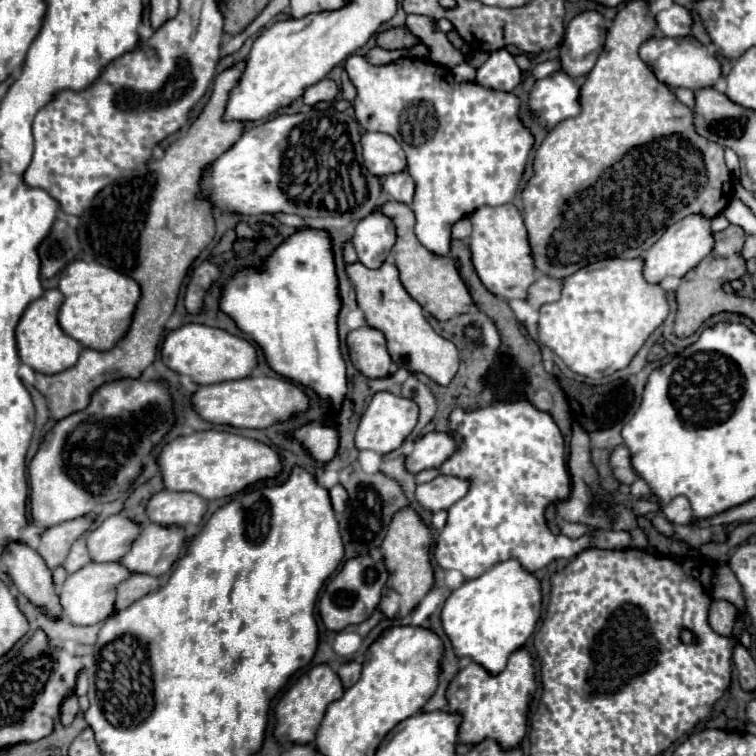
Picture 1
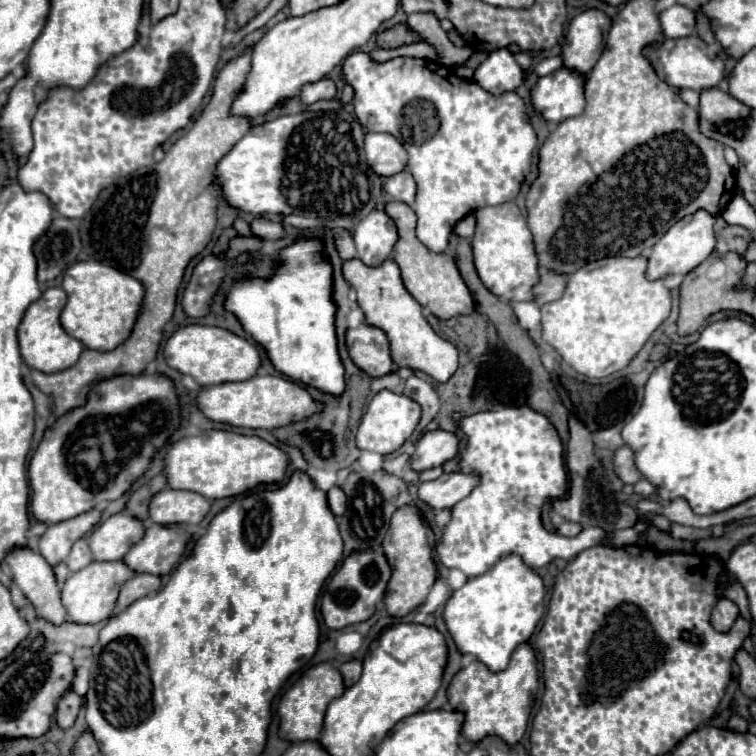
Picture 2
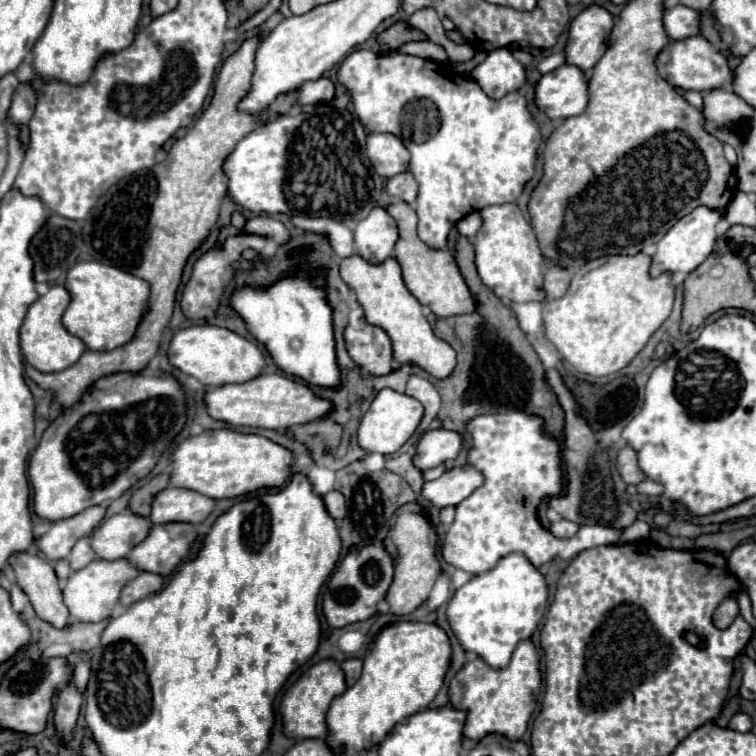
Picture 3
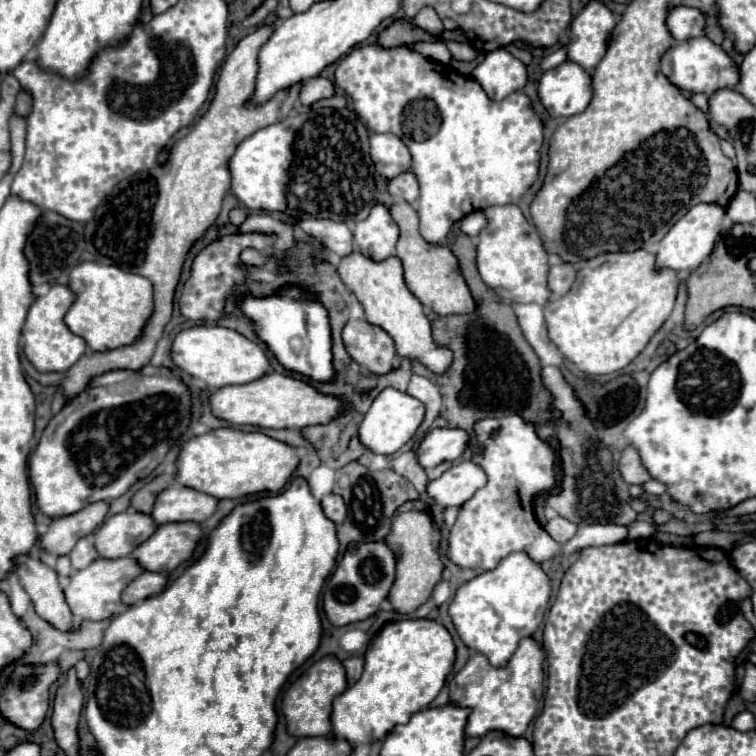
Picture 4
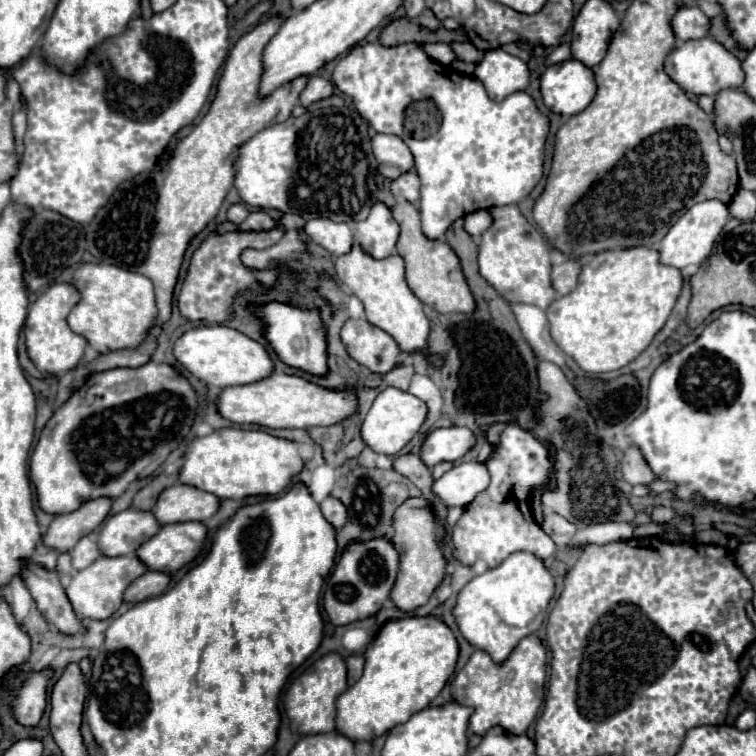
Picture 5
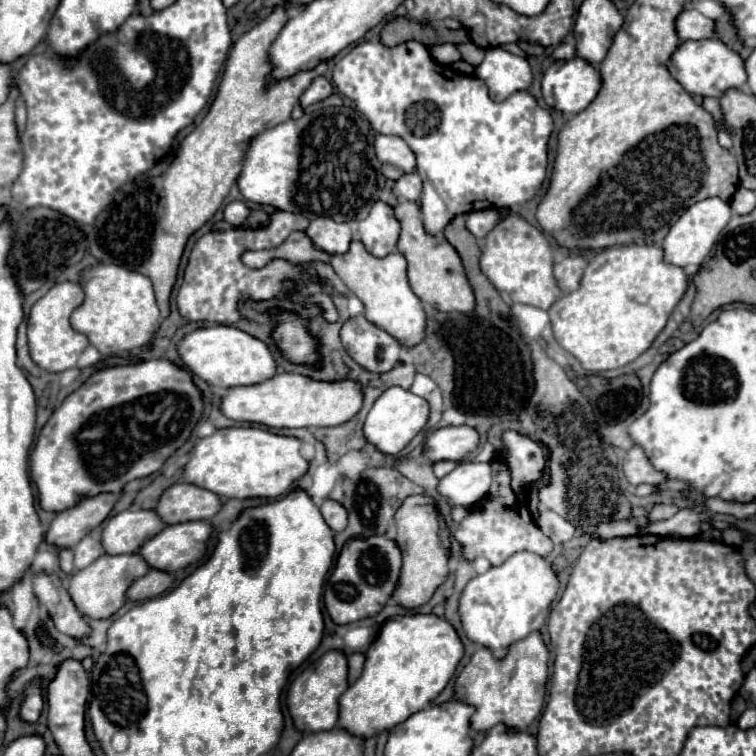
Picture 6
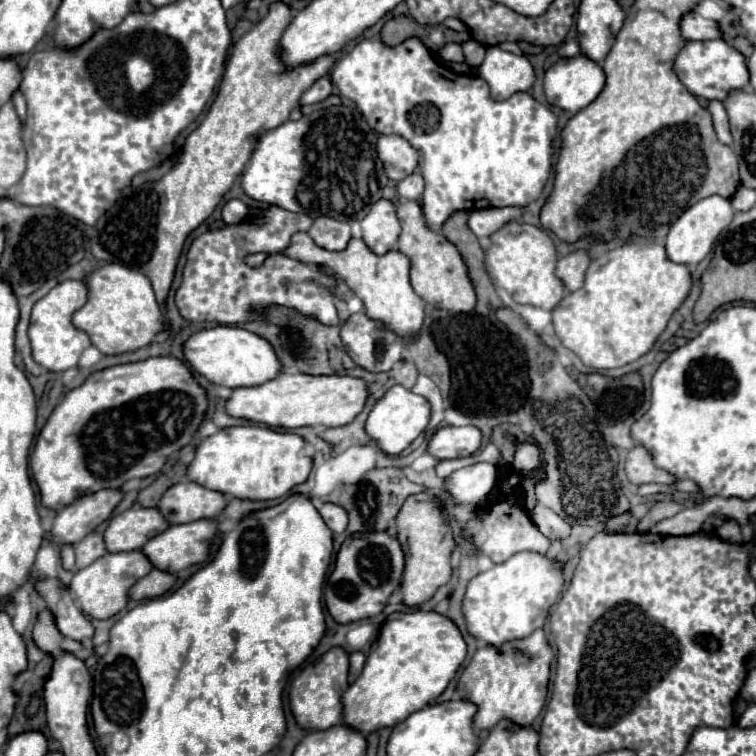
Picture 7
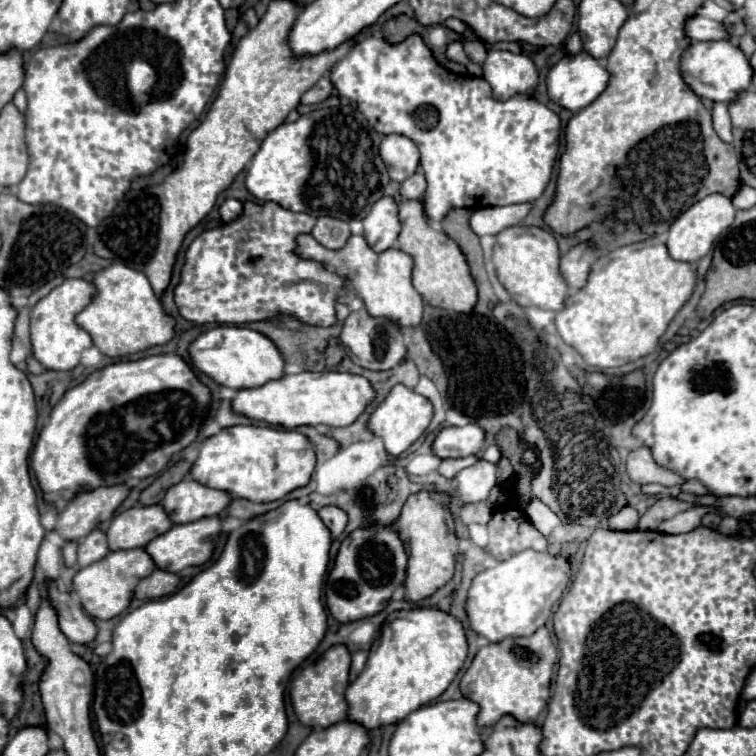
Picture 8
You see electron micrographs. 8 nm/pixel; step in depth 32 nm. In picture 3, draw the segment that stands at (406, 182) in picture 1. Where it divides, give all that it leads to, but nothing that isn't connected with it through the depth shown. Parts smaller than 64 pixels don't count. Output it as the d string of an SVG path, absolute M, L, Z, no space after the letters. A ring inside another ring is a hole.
M402 172L402 174L396 174L396 176L388 178L386 192L394 198L400 198L408 204L414 204L416 194L418 194L418 184L416 184L412 172Z

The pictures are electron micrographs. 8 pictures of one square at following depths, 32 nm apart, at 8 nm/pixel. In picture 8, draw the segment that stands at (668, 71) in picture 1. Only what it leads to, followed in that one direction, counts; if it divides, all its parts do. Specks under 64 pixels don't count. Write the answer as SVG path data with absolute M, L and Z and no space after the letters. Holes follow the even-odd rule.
M692 40L688 48L682 52L680 74L696 96L706 98L710 102L730 102L736 94L748 90L754 72L744 52L738 46L730 44L728 40L714 40L714 42Z

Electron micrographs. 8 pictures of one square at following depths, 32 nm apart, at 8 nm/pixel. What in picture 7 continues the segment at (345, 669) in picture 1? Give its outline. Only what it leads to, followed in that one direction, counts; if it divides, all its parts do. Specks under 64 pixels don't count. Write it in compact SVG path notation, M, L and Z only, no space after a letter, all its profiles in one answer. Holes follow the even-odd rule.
M352 652L350 654L350 676L348 676L350 682L354 682L360 676L360 672L364 668L364 662L366 662L366 656L362 652Z

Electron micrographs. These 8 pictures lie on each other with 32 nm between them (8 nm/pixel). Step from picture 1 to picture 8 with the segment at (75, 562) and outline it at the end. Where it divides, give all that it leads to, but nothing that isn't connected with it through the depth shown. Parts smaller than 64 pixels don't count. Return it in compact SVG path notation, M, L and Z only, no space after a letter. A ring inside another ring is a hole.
M94 530L84 540L78 542L78 566L84 568L96 560L102 560L108 554L108 540L102 530Z

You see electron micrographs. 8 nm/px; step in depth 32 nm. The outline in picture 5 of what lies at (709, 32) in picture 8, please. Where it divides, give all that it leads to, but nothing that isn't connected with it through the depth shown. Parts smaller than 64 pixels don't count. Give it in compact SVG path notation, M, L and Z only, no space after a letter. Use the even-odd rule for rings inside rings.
M680 6L670 20L670 26L672 26L672 32L674 32L676 40L684 42L684 40L694 40L694 38L700 38L700 36L708 36L710 22L704 16L704 12L700 12L700 8Z

